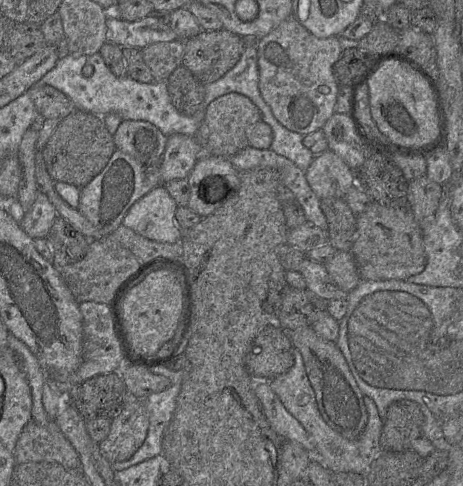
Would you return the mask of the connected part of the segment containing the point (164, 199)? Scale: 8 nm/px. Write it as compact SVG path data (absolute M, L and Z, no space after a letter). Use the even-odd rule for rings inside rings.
M159 185L131 206L122 224L147 239L175 243L182 238L175 220L177 207L165 186Z

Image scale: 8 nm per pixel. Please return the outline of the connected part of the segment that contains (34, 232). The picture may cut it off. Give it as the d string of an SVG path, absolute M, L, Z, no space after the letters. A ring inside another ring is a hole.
M38 191L32 207L25 212L20 226L32 239L46 238L57 215L47 195Z

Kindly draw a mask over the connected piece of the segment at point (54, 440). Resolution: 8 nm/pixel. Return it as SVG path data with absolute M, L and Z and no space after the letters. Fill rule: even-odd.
M31 420L23 429L14 449L16 465L27 462L55 462L67 469L81 470L79 454L56 425L55 420L48 425L39 425Z

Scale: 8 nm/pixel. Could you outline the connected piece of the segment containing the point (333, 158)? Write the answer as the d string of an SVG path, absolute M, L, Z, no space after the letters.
M330 150L314 156L312 163L305 171L305 177L320 200L344 198L356 184L356 173Z

